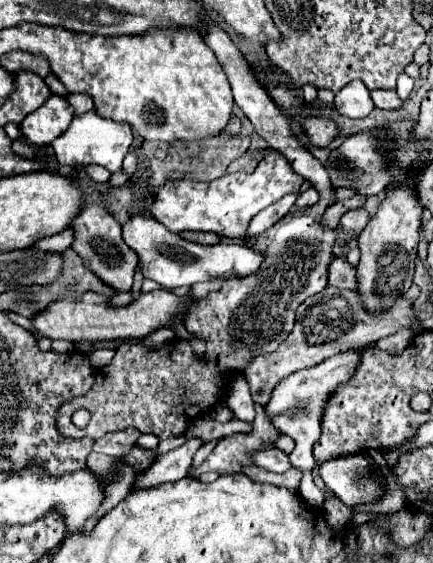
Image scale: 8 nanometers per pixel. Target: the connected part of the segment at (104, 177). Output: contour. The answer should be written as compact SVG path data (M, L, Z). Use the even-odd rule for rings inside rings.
M90 166L90 168L86 168L86 172L94 182L108 182L110 180L110 172L102 166Z

